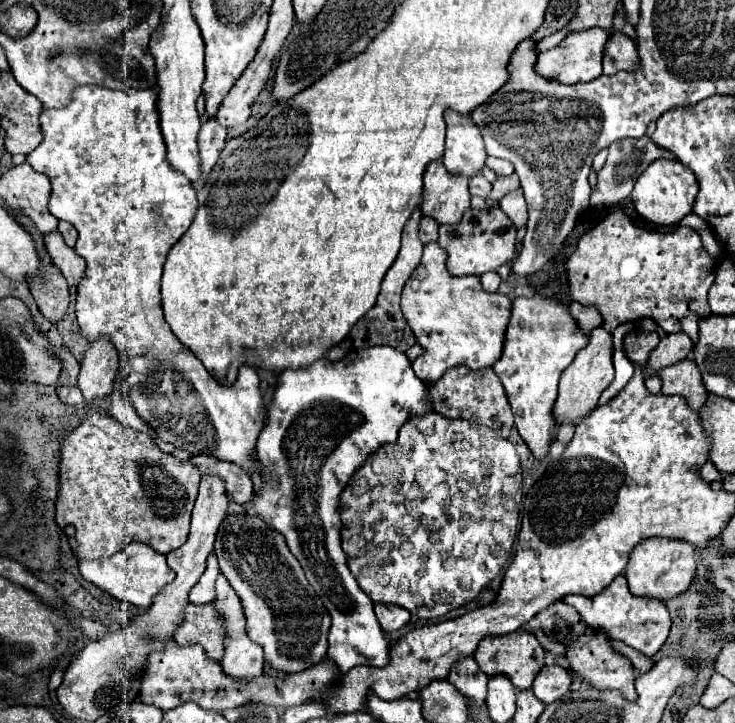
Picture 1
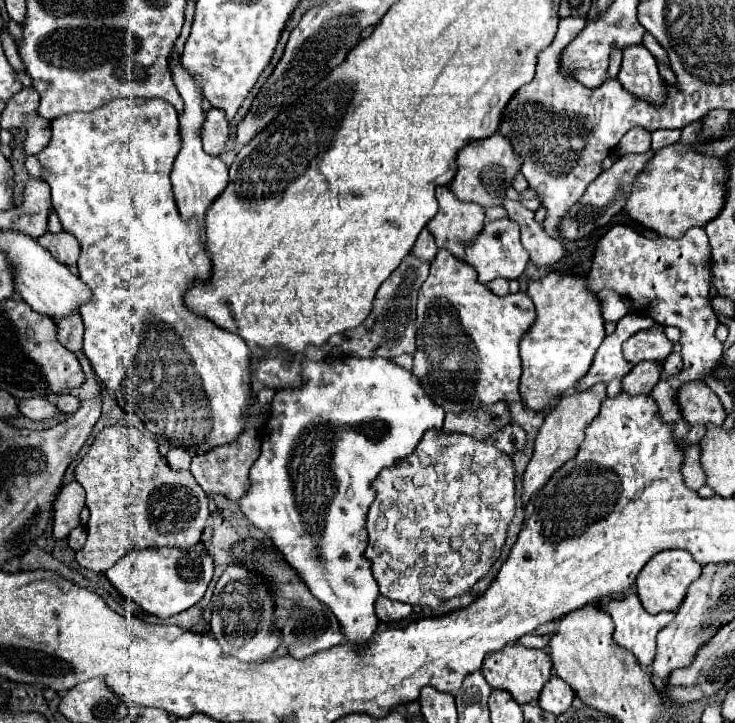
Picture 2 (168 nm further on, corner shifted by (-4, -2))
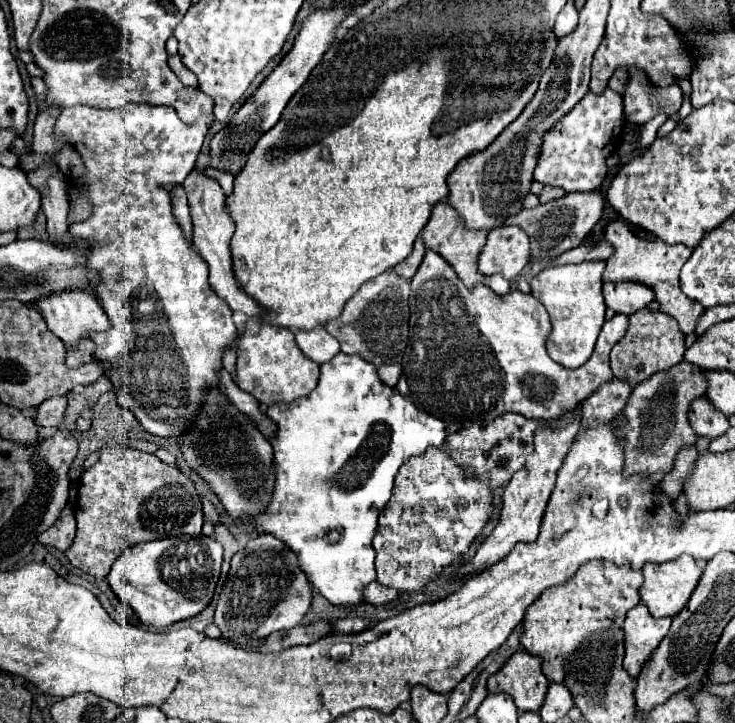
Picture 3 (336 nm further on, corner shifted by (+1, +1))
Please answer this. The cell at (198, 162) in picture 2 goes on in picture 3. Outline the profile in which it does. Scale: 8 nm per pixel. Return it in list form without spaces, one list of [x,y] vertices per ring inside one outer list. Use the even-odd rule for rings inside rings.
[[[194,169],[184,181],[184,189],[188,193],[188,205],[190,205],[192,223],[194,223],[194,249],[208,263],[210,287],[214,289],[214,293],[218,297],[222,297],[228,303],[228,307],[232,311],[242,311],[250,319],[266,317],[266,311],[258,305],[258,301],[254,301],[250,295],[246,295],[240,289],[240,285],[234,277],[232,253],[230,253],[230,237],[234,235],[234,221],[232,221],[230,213],[226,213],[226,197],[224,197],[220,185],[214,179],[210,179],[208,175],[204,175],[204,171]]]

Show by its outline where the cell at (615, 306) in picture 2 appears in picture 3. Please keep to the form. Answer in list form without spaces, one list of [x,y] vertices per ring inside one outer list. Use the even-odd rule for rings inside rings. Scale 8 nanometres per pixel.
[[[618,281],[604,283],[604,299],[614,313],[630,315],[638,309],[648,307],[654,301],[654,291],[648,285],[640,285],[636,281]]]

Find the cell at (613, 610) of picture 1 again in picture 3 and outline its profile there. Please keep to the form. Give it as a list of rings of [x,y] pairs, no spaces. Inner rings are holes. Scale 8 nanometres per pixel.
[[[638,605],[630,609],[624,621],[624,637],[626,637],[626,655],[624,655],[624,669],[630,677],[638,677],[642,667],[650,661],[652,651],[658,643],[666,637],[672,619],[662,617],[654,619],[646,605]]]

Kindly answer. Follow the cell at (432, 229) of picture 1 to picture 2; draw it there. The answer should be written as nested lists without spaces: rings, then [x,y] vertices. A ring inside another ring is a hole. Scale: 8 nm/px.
[[[423,228],[423,232],[419,234],[415,246],[413,246],[413,254],[423,258],[423,260],[433,260],[435,254],[437,254],[437,246],[435,246],[435,240],[431,236],[431,232],[427,228]]]

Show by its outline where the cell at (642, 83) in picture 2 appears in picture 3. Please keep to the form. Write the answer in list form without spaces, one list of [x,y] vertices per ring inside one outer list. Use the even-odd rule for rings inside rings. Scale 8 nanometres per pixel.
[[[628,69],[630,81],[624,93],[624,115],[626,121],[642,125],[654,115],[674,115],[682,105],[682,89],[678,85],[670,87],[650,87],[648,79],[640,69]]]

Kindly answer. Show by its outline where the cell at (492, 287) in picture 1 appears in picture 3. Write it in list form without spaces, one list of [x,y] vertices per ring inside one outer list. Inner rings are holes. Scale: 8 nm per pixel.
[[[490,275],[490,277],[488,277],[488,287],[490,287],[494,293],[504,295],[504,293],[508,293],[508,291],[510,291],[512,283],[510,283],[508,279],[504,279],[502,275]]]

